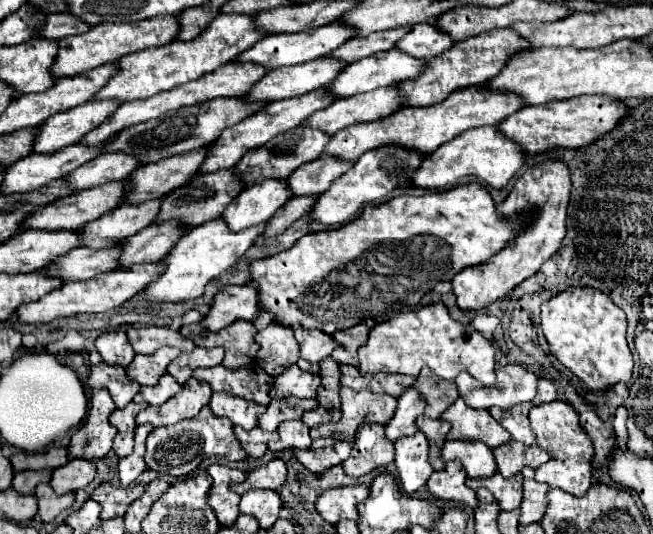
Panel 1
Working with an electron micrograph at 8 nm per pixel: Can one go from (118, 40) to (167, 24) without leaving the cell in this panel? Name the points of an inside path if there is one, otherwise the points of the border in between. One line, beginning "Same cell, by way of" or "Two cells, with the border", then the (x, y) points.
Same cell, by way of (122, 36)

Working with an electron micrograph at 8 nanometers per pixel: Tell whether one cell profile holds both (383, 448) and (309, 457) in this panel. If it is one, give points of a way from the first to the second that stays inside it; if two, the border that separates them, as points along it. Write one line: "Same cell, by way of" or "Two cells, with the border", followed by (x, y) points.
Two cells, with the border (341, 464), (345, 459), (348, 459), (348, 456), (351, 454), (351, 449), (353, 448), (352, 442)

